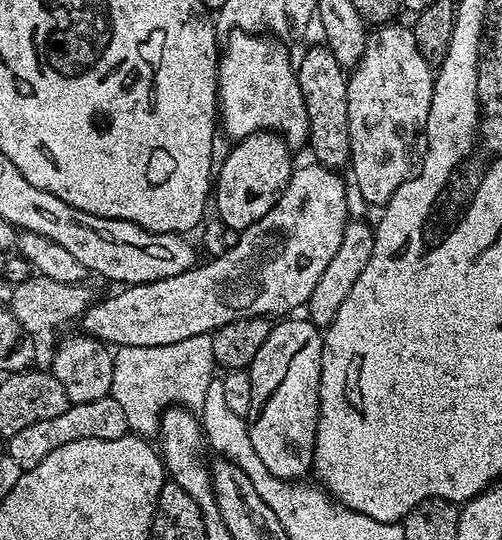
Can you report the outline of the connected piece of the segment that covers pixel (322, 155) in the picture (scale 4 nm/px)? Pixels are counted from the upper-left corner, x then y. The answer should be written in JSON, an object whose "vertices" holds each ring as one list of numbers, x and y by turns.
{"vertices":[[318,43,312,49,307,49,303,53,303,58,298,58,295,74,301,87,301,95,305,99,305,111,309,115,309,150,316,162,327,166,328,169,338,170,339,165,346,166,351,160,351,148,349,147,349,103,347,102,347,79,348,70,343,68,341,63,333,55,333,51,328,49,326,44]]}

